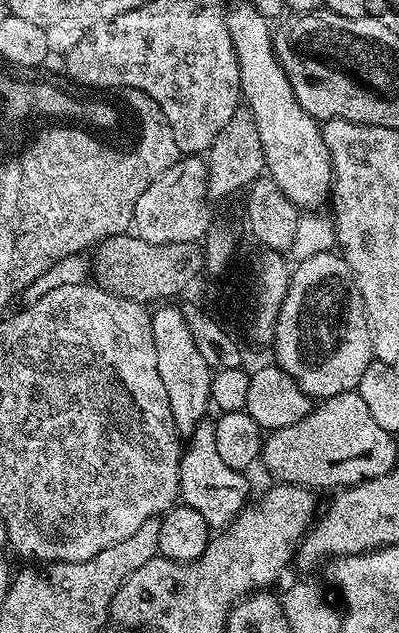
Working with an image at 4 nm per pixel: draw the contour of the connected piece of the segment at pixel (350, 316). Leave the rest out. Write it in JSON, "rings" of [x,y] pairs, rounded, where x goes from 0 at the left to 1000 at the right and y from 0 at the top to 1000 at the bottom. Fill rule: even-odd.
{"rings":[[[805,398],[794,404],[774,404],[772,408],[757,409],[742,420],[749,422],[737,422],[737,425],[729,427],[729,441],[719,450],[719,466],[714,468],[714,474],[699,482],[699,501],[689,506],[689,518],[684,523],[684,542],[689,540],[687,577],[699,578],[724,594],[734,594],[734,600],[744,600],[749,611],[762,616],[782,632],[832,629],[855,619],[875,619],[877,616],[897,618],[905,594],[915,594],[915,581],[925,581],[925,575],[935,569],[930,520],[925,518],[925,506],[915,493],[915,474],[905,474],[905,455],[895,455],[895,442],[885,436],[875,417],[847,400]]]}

